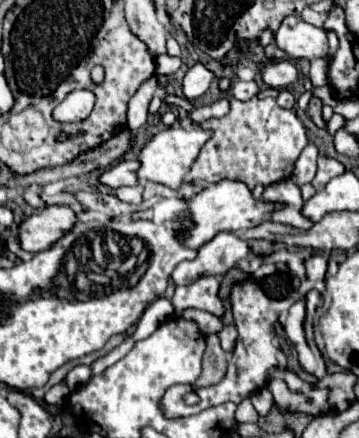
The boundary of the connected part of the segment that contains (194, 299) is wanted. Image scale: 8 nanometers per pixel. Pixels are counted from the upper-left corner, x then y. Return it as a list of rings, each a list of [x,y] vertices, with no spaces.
[[[200,277],[190,285],[176,287],[172,305],[174,305],[176,313],[192,307],[192,309],[202,309],[216,317],[222,317],[222,301],[218,299],[218,279]]]

